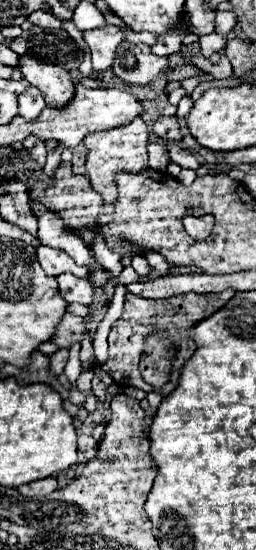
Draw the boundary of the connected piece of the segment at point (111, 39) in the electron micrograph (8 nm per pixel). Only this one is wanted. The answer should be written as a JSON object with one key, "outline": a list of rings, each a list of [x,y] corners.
{"outline":[[[105,24],[95,30],[85,30],[83,38],[93,54],[93,68],[105,72],[113,64],[117,44],[123,40],[123,30],[115,24]]]}

